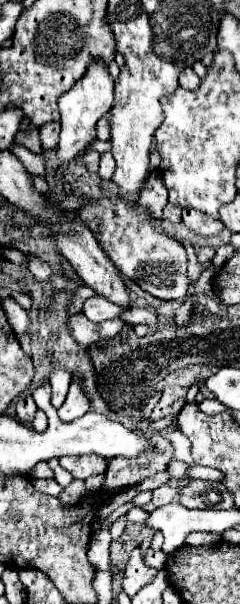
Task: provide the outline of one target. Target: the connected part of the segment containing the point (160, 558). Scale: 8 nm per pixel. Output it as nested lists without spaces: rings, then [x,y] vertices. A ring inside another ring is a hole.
[[[150,548],[150,550],[148,550],[148,554],[146,554],[146,558],[144,558],[144,562],[146,562],[148,566],[162,568],[162,566],[164,566],[164,562],[166,562],[166,554],[164,554],[164,552],[154,552],[154,550]]]

